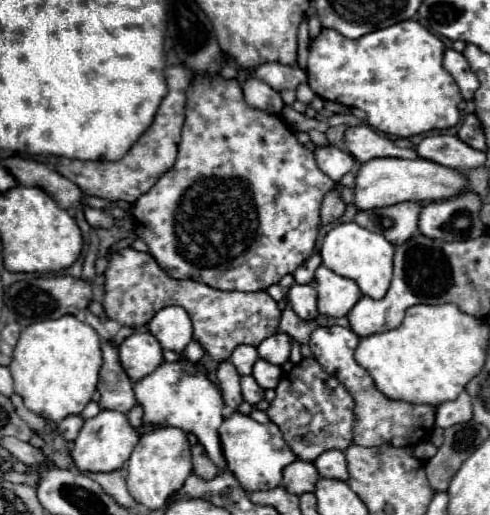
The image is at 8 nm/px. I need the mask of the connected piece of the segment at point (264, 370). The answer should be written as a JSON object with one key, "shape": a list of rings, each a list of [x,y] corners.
{"shape":[[[258,360],[254,364],[254,370],[252,370],[252,376],[256,378],[256,382],[262,386],[262,388],[276,388],[280,378],[282,378],[282,368],[280,366],[274,366],[266,360]]]}

